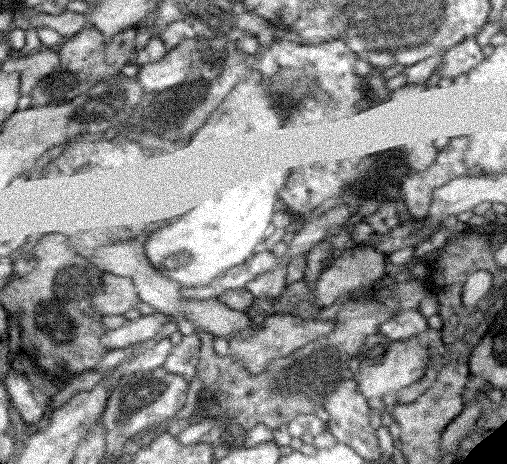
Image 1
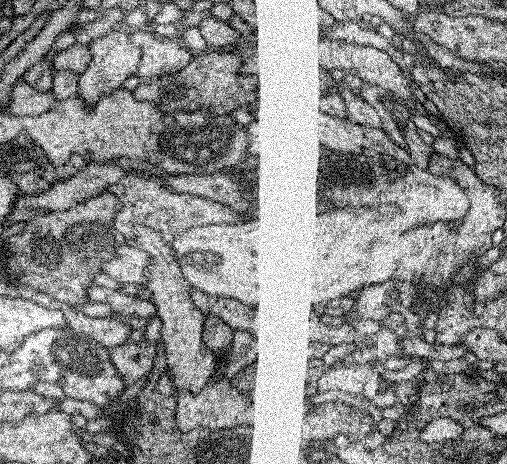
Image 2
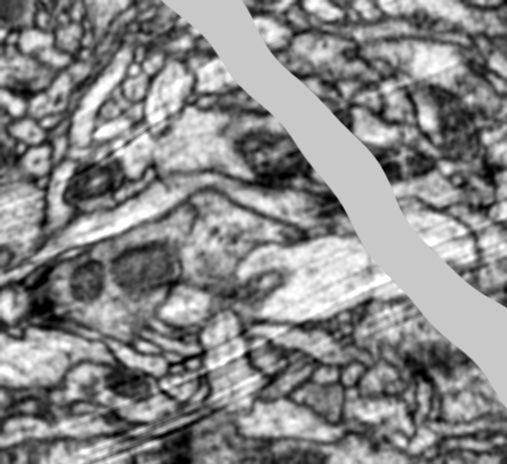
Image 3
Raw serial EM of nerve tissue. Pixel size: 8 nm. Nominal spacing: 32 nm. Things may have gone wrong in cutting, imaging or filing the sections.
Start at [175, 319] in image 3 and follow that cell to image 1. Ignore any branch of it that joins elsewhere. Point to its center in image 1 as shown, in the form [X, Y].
[117, 294]

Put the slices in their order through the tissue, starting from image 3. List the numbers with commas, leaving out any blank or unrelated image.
3, 2, 1

